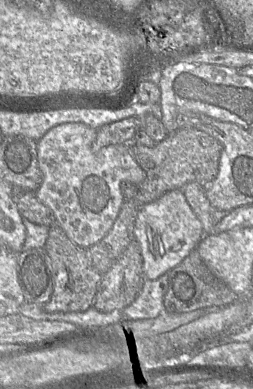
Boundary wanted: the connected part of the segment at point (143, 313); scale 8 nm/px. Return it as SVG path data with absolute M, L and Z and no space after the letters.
M168 273L155 280L146 279L137 298L122 310L122 321L139 321L158 317L164 310Z

